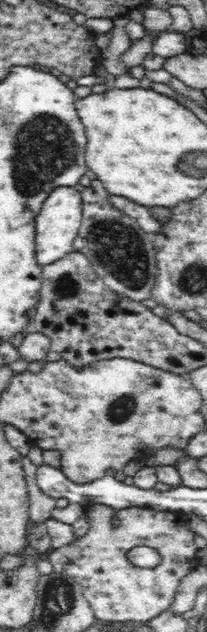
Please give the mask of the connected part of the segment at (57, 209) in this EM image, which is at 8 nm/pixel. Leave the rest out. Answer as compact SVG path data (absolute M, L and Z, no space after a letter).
M58 186L45 199L35 219L36 259L40 266L54 264L54 261L75 250L74 238L78 235L83 220L83 198L74 186Z

